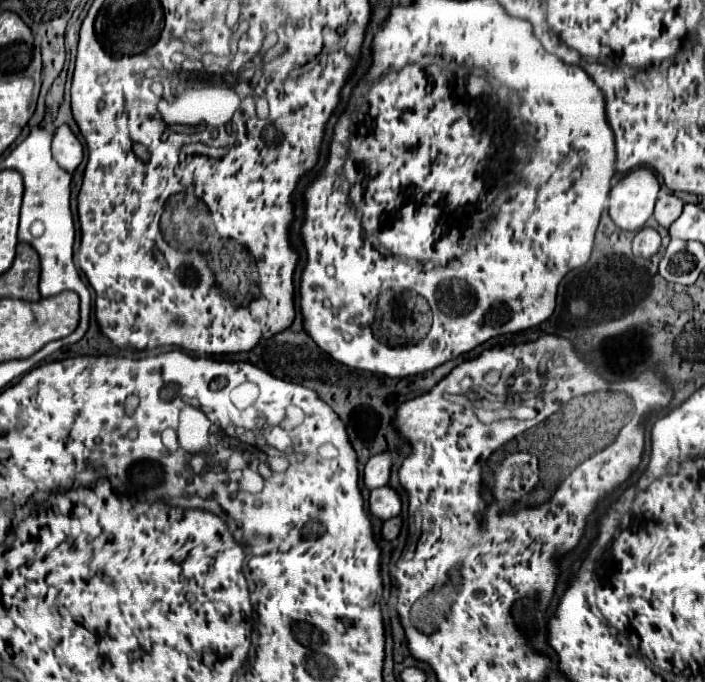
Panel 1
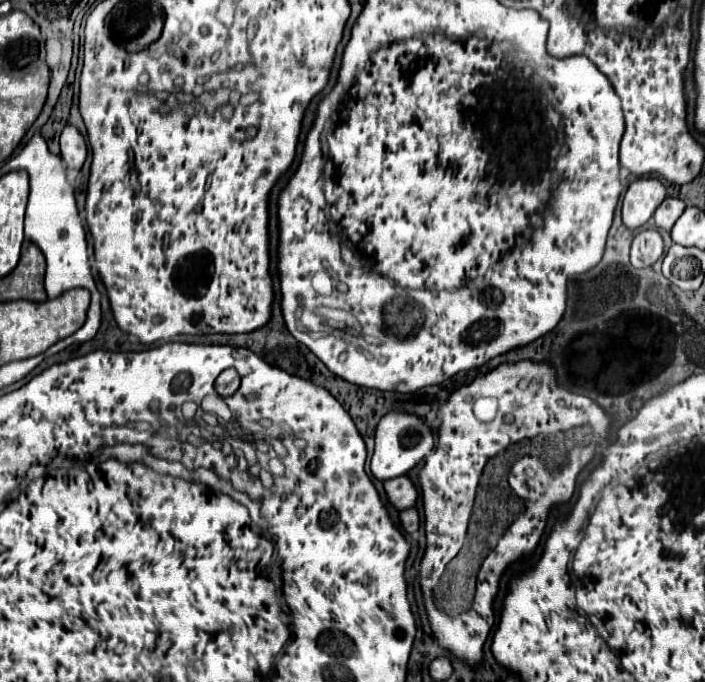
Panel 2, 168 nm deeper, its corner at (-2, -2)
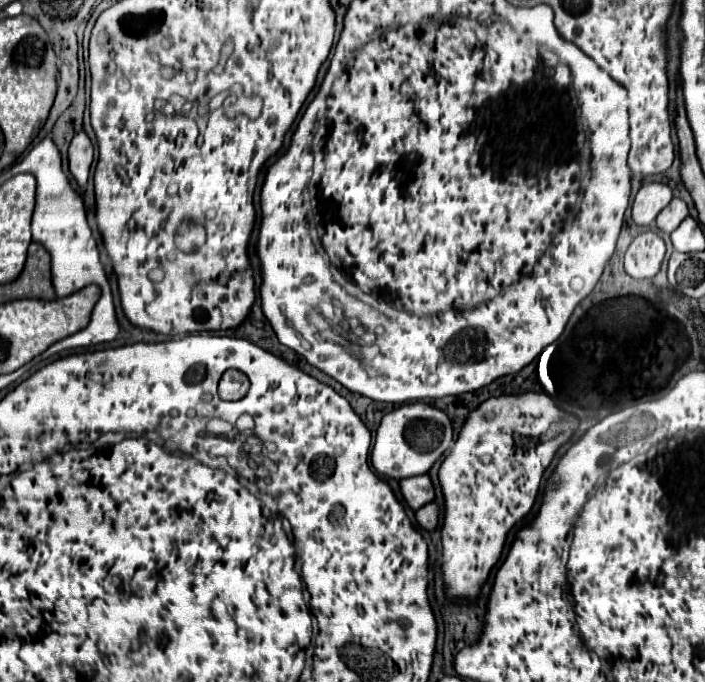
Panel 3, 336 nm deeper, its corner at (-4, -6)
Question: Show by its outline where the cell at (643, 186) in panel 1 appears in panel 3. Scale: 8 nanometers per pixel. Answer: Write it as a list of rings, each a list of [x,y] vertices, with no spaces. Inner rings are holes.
[[[659,181],[643,183],[643,187],[639,189],[639,193],[633,201],[633,221],[635,221],[635,225],[647,227],[651,221],[655,221],[659,211],[669,205],[671,199],[673,199],[673,195],[671,195],[669,185],[659,183]]]

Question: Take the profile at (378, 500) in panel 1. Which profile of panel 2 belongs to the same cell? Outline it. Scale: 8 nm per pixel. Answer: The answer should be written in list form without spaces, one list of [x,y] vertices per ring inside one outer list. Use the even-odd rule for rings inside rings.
[[[405,475],[385,481],[383,487],[385,487],[387,501],[389,501],[397,511],[409,509],[409,507],[413,507],[415,501],[417,501],[417,489],[415,489],[415,485],[413,485]]]

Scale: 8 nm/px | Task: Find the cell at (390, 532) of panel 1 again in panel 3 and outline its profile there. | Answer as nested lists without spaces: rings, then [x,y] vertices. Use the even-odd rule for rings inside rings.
[[[427,503],[415,515],[417,515],[417,521],[419,521],[419,525],[423,529],[433,531],[437,527],[437,523],[439,523],[439,505],[437,503]]]

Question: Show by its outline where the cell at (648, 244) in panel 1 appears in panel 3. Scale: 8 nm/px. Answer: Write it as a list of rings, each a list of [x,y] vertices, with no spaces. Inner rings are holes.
[[[645,231],[637,235],[629,249],[625,251],[625,271],[635,279],[655,277],[661,269],[663,257],[665,257],[663,239],[653,231]]]

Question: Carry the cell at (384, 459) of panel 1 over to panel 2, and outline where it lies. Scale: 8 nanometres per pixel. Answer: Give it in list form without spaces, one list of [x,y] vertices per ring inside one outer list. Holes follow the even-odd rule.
[[[389,413],[381,423],[377,425],[375,433],[375,453],[371,457],[371,473],[379,481],[387,481],[393,477],[405,475],[409,469],[413,469],[423,457],[427,457],[435,447],[435,433],[429,425],[425,425],[421,419],[405,413]]]

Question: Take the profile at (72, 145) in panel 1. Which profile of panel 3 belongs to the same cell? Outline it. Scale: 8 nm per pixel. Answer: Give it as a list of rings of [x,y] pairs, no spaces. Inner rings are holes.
[[[79,131],[69,145],[69,169],[79,187],[87,185],[89,169],[93,163],[93,145],[85,131]]]

